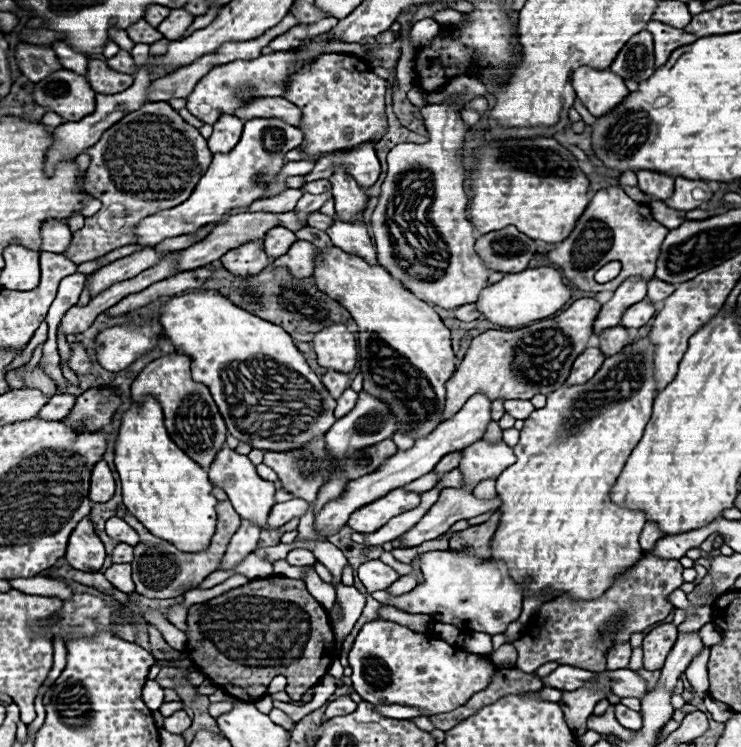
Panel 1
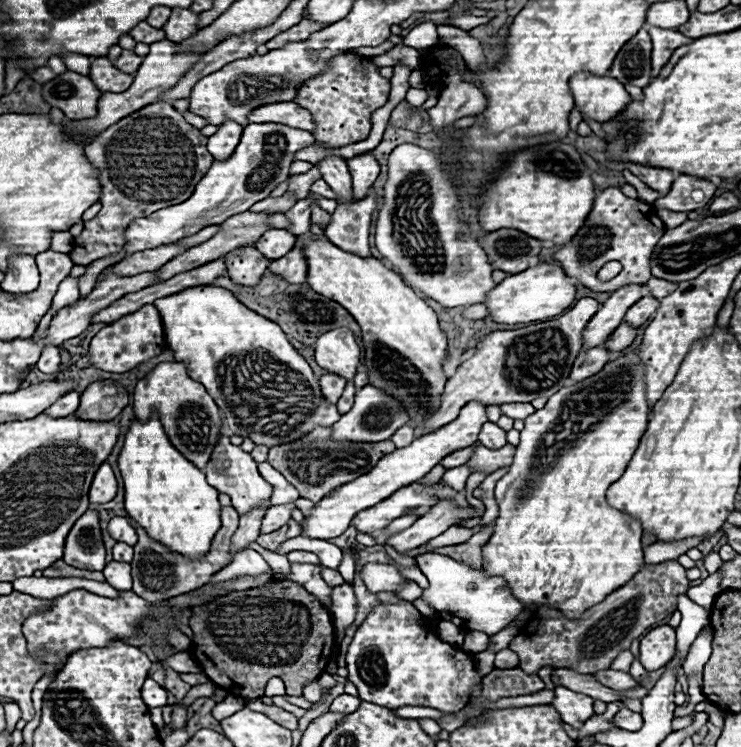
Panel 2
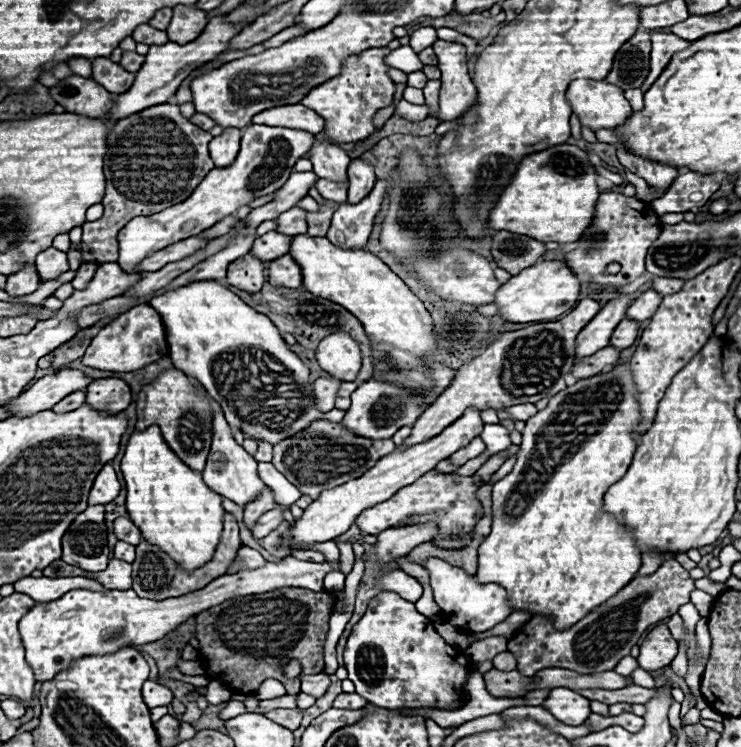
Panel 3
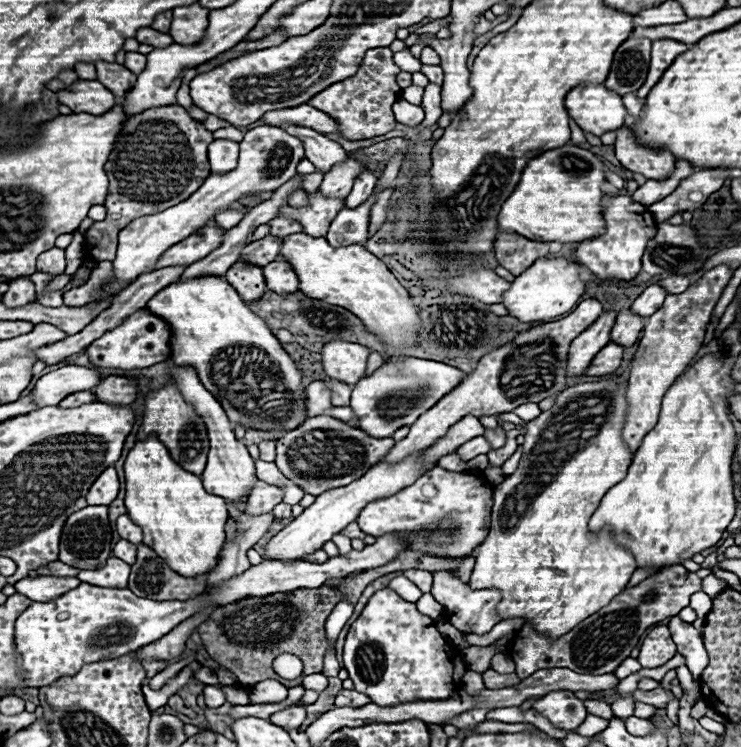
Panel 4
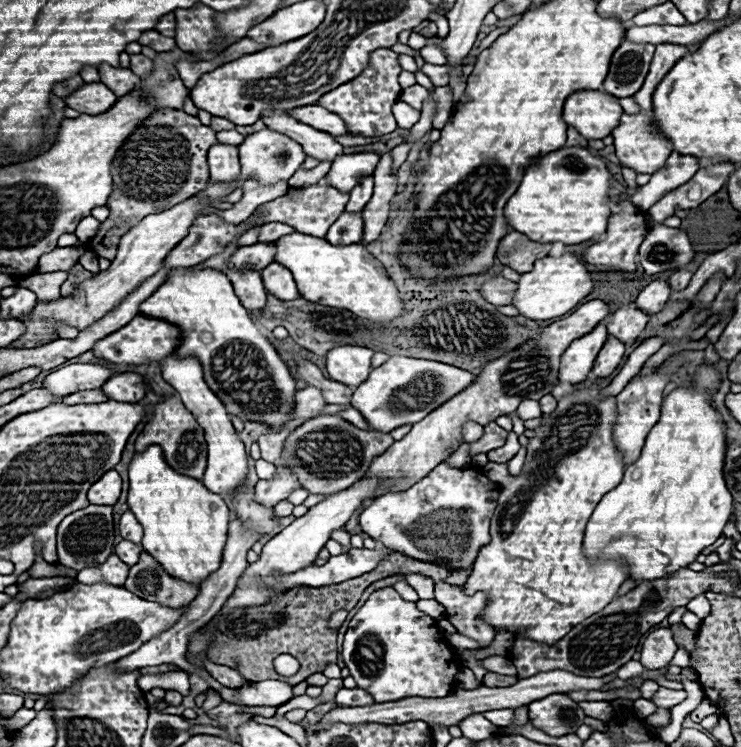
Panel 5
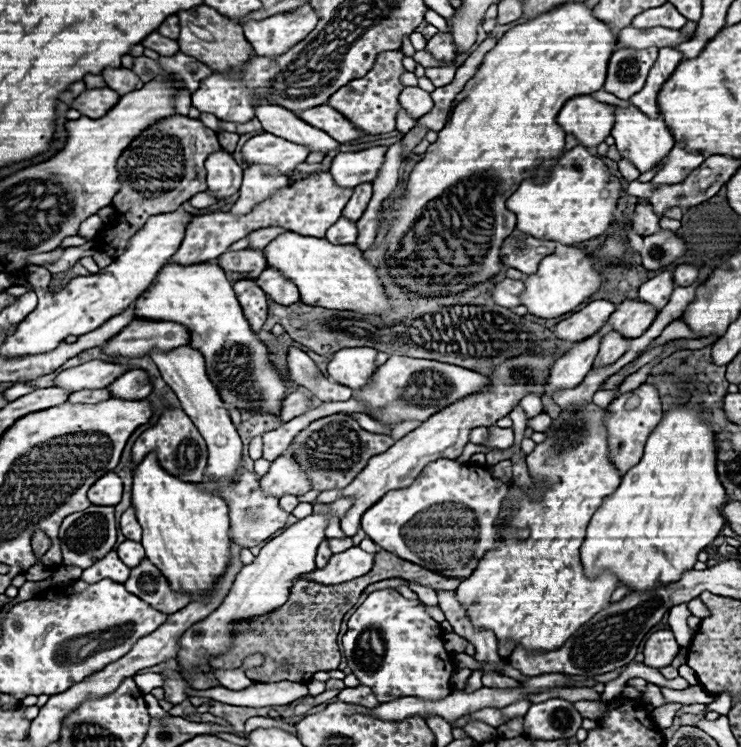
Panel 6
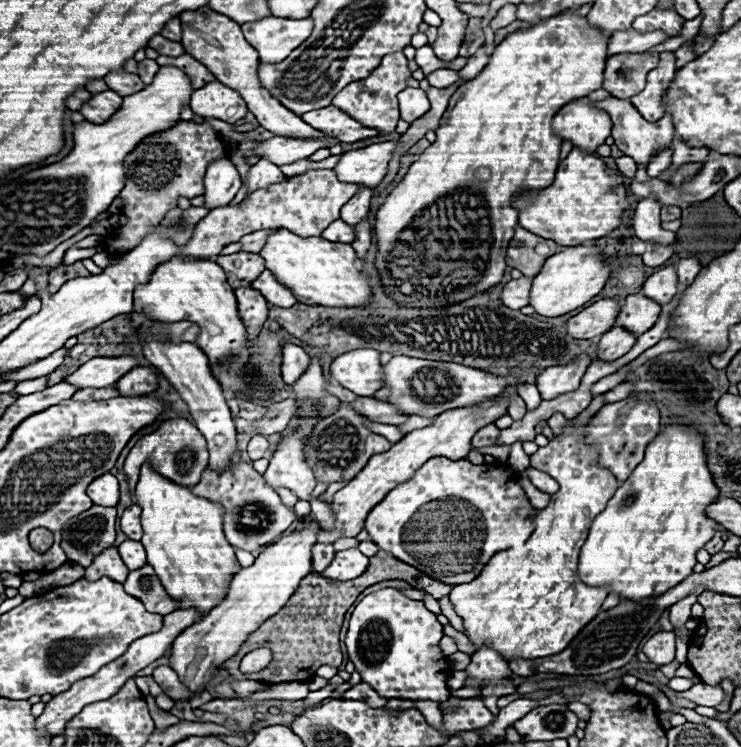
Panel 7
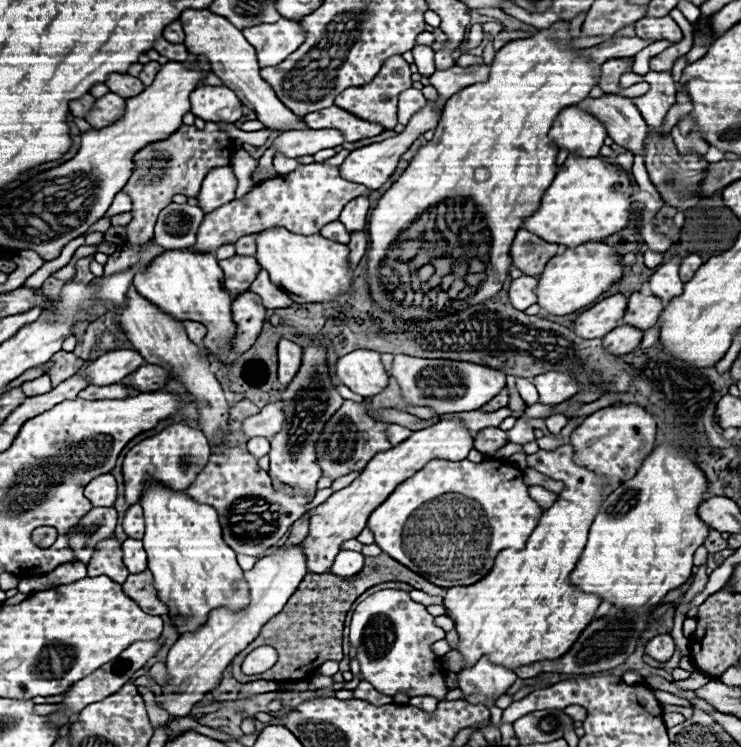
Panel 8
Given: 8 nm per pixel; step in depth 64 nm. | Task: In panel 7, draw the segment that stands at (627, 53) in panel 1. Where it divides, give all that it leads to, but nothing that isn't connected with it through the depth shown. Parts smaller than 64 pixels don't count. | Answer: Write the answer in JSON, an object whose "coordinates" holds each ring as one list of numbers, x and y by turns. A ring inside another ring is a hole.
{"coordinates":[[616,54,606,60,602,88,616,98,632,98,646,88,648,70,658,68,660,56,652,54]]}

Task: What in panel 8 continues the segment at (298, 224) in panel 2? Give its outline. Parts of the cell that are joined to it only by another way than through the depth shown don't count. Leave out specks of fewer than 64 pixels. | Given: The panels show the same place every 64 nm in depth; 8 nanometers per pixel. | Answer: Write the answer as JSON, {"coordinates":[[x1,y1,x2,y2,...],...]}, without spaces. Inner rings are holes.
{"coordinates":[[256,234,242,236,238,242,234,242,238,256,254,256,256,254]]}

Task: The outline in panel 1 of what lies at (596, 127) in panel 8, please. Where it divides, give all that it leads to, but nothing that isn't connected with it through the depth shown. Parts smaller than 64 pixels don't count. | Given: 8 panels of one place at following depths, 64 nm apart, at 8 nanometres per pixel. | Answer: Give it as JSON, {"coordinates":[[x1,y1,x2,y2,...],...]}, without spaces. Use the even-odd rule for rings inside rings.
{"coordinates":[[582,66,572,74,572,86,576,90,576,98,596,118,614,110,630,94,624,80,616,74,588,66]]}

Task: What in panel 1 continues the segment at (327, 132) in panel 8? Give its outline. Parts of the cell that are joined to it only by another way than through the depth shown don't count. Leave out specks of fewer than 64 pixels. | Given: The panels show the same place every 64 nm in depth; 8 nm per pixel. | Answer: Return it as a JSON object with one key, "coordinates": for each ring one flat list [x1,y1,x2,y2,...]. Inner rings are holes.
{"coordinates":[[254,118,244,124,244,132,240,142,226,154,214,154,210,168,200,178,192,196,168,210,160,210,148,218,144,218,136,228,136,244,138,246,156,246,166,238,176,238,182,234,196,232,198,228,222,220,234,208,250,206,254,200,262,198,268,190,268,184,276,180,280,170,284,168,286,152,294,150,304,142,304,132,300,128,288,126,282,120,274,118]]}

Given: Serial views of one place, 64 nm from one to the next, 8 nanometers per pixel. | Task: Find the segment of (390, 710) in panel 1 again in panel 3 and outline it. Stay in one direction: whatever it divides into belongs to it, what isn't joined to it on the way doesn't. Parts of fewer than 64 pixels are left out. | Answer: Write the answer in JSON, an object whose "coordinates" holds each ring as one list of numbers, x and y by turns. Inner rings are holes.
{"coordinates":[[474,670,468,676,466,682,466,694,468,694,468,702,466,706,452,710,452,712,444,712,444,710,436,710,430,712,430,718,440,724,442,728,450,728,450,726,462,726,470,720,488,716,488,714,498,714,498,710,504,710,506,706,521,706,525,704,524,697,517,698,494,698,492,694,488,694,482,674,478,670]]}

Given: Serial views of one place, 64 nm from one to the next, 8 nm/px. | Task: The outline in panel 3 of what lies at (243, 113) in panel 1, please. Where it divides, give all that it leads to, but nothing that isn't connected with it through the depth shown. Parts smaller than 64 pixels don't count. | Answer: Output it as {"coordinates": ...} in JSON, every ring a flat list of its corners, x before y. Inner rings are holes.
{"coordinates":[[298,104,298,106,276,106,274,110,264,110,256,114,252,122,266,122,266,126,290,126,296,130,306,130,312,134,320,134,324,130,324,118,314,110]]}

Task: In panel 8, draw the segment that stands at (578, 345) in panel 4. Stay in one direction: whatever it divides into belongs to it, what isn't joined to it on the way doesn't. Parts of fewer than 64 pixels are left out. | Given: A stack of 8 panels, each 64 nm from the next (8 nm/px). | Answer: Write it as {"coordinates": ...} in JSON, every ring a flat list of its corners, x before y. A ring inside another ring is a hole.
{"coordinates":[[546,372,542,376,536,376,534,386,540,392,542,404,560,404,578,392,578,384,574,382,574,378,570,378,570,374,558,372]]}

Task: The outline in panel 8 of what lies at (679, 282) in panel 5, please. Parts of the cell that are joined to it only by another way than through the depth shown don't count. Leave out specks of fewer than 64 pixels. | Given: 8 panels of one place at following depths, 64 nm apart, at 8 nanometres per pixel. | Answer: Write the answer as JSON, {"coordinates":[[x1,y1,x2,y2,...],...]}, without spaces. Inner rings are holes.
{"coordinates":[[688,254,688,256,682,260,682,266,680,266,680,278,682,278,684,282,688,282,702,264,704,264,704,260,702,260,698,254]]}

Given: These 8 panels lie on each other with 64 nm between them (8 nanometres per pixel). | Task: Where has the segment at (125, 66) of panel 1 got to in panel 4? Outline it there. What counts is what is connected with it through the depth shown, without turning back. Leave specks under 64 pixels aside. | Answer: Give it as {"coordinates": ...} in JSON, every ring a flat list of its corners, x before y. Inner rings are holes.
{"coordinates":[[128,52,124,66,126,66,130,72,140,74,140,72,146,68,146,56,144,56,144,54,138,54,138,52]]}

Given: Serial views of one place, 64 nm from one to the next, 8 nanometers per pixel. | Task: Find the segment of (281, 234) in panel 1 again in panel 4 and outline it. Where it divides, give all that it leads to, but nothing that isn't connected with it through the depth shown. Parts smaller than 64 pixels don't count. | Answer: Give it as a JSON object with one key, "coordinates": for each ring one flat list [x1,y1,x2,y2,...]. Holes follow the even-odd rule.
{"coordinates":[[264,236,262,240,246,244,242,248,240,260,250,262,254,266,266,266,266,264,274,262,274,258,278,258,278,252,280,252,280,238]]}

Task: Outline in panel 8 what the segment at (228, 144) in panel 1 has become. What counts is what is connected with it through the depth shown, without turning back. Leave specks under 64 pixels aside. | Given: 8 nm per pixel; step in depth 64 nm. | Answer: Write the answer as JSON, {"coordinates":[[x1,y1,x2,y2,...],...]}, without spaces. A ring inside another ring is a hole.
{"coordinates":[[230,166,212,170,204,178,202,190,196,196,198,206,208,214,208,212,216,210,218,206,224,206,226,202,230,202,234,198,234,190,236,190,236,176]]}

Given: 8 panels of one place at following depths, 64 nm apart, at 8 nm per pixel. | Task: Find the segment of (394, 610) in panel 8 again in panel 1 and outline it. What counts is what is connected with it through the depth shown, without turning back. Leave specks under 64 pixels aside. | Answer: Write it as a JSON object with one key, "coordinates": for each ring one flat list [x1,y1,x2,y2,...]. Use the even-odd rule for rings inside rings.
{"coordinates":[[376,618,362,626,348,654,352,684,362,700,372,704,402,704,424,710,426,716,452,712,486,688,494,666,482,656,456,650,444,640,426,638,408,626]]}

